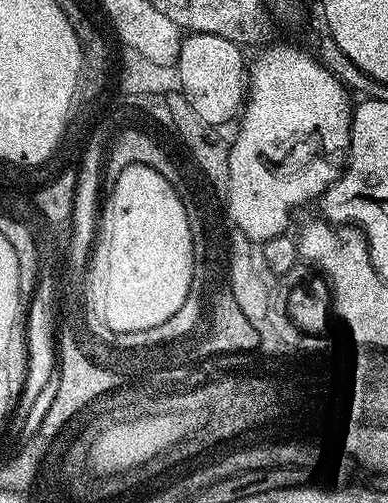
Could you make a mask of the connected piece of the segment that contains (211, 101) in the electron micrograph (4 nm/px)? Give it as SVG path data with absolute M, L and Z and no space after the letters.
M186 33L181 39L181 51L175 63L180 82L179 92L185 97L187 104L191 104L191 112L195 112L199 120L211 127L221 128L224 122L229 122L232 118L234 121L243 109L247 97L247 58L245 62L241 54L244 54L242 47L223 36Z

